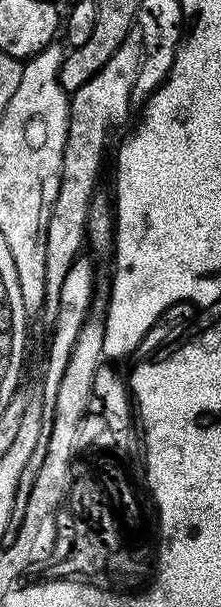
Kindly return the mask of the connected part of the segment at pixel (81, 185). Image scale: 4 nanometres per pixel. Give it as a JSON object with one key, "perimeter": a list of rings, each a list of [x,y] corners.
{"perimeter":[[[134,26],[128,33],[124,45],[112,53],[112,61],[92,77],[92,81],[80,85],[80,89],[73,92],[70,100],[70,128],[68,129],[68,141],[64,149],[64,165],[62,166],[62,181],[60,193],[56,199],[52,213],[52,221],[48,225],[48,265],[46,266],[46,305],[44,308],[45,318],[54,321],[58,317],[60,309],[60,293],[64,289],[64,283],[75,261],[83,254],[82,246],[86,243],[86,226],[90,223],[90,202],[94,199],[94,190],[98,187],[98,178],[102,175],[102,162],[106,159],[106,146],[110,143],[110,130],[118,127],[126,119],[130,111],[130,101],[135,98],[134,86],[138,70],[142,63],[142,39],[141,30]]]}

